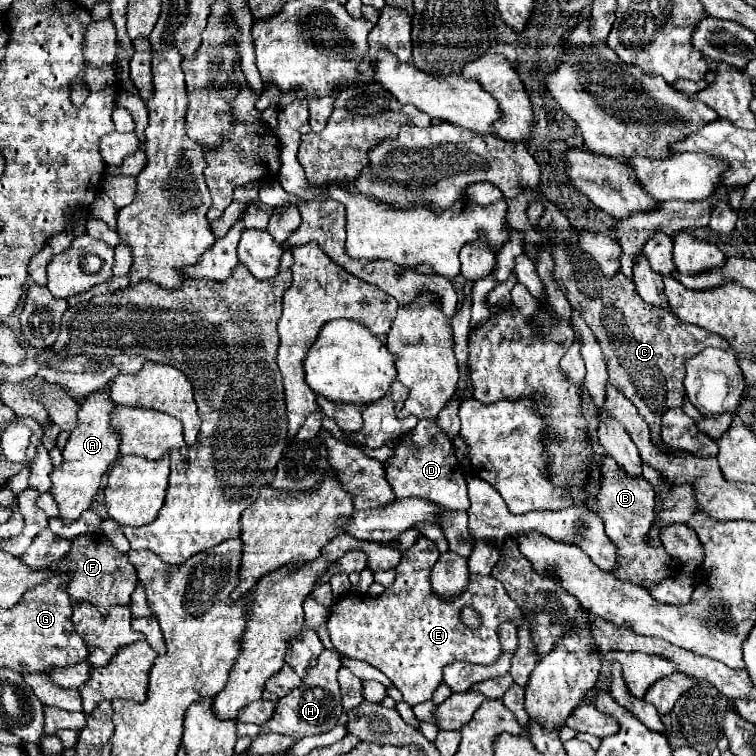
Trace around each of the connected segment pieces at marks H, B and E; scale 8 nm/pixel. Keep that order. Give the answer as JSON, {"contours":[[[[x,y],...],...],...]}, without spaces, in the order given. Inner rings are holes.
{"contours":[[[[323,650],[323,654],[319,656],[319,664],[307,672],[301,686],[297,686],[293,692],[289,692],[277,702],[273,722],[267,722],[271,732],[279,732],[299,740],[303,736],[319,734],[331,728],[341,716],[341,694],[337,682],[339,668],[341,668],[341,656],[335,650]]],[[[611,456],[603,458],[603,482],[601,490],[597,496],[597,506],[599,506],[599,516],[605,522],[605,532],[611,538],[611,542],[617,546],[619,554],[619,566],[613,570],[617,578],[625,578],[629,582],[645,584],[645,582],[657,582],[663,578],[669,578],[677,572],[679,562],[671,558],[663,546],[649,546],[647,544],[647,534],[651,530],[653,518],[655,518],[655,492],[653,486],[643,478],[643,476],[629,476],[623,466],[619,466]]],[[[421,536],[415,546],[403,554],[395,568],[395,582],[385,588],[379,598],[363,598],[355,594],[343,596],[331,606],[331,616],[327,620],[333,646],[343,656],[355,656],[357,660],[379,668],[393,682],[393,686],[399,688],[409,706],[433,698],[447,664],[457,660],[483,666],[493,664],[501,654],[497,626],[505,620],[519,622],[523,618],[521,608],[507,596],[501,582],[493,576],[473,574],[469,578],[469,588],[465,588],[461,596],[441,600],[429,582],[433,562],[437,560],[439,550],[429,538]],[[463,606],[471,606],[481,614],[483,624],[479,630],[471,630],[461,624],[459,614]]]]}

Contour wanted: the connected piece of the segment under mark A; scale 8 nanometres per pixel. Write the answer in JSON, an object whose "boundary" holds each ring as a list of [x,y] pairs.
{"boundary":[[[105,392],[91,394],[87,400],[81,402],[79,410],[79,424],[69,434],[69,442],[63,448],[63,462],[61,466],[53,468],[49,474],[51,478],[51,496],[55,498],[59,506],[59,518],[69,524],[77,520],[93,502],[93,496],[97,494],[101,486],[101,478],[107,472],[107,468],[117,460],[119,456],[119,438],[109,426],[109,414],[113,410],[113,402]]]}

